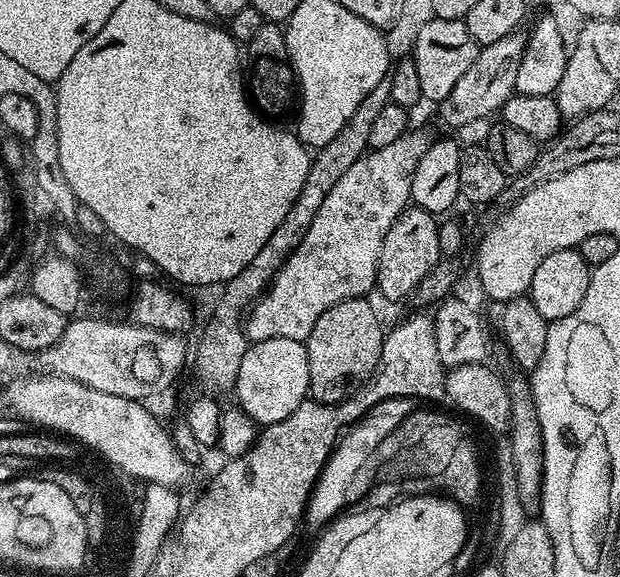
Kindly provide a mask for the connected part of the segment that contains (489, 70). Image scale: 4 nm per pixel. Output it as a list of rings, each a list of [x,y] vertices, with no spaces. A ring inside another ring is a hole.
[[[518,31],[499,39],[490,45],[478,48],[475,63],[467,67],[459,83],[451,87],[451,95],[440,102],[441,121],[449,129],[461,129],[464,125],[473,125],[484,117],[500,114],[507,99],[517,92],[515,79],[519,75],[519,62],[523,59],[526,34]]]

